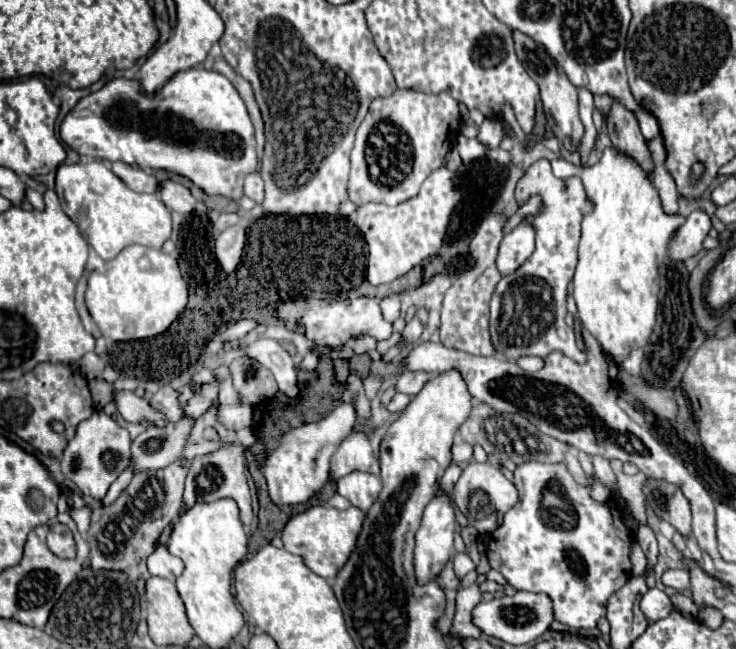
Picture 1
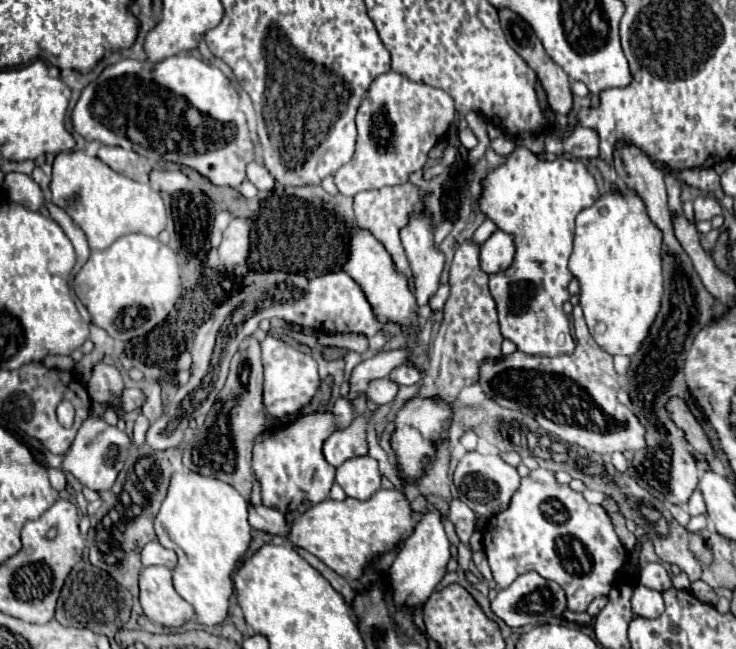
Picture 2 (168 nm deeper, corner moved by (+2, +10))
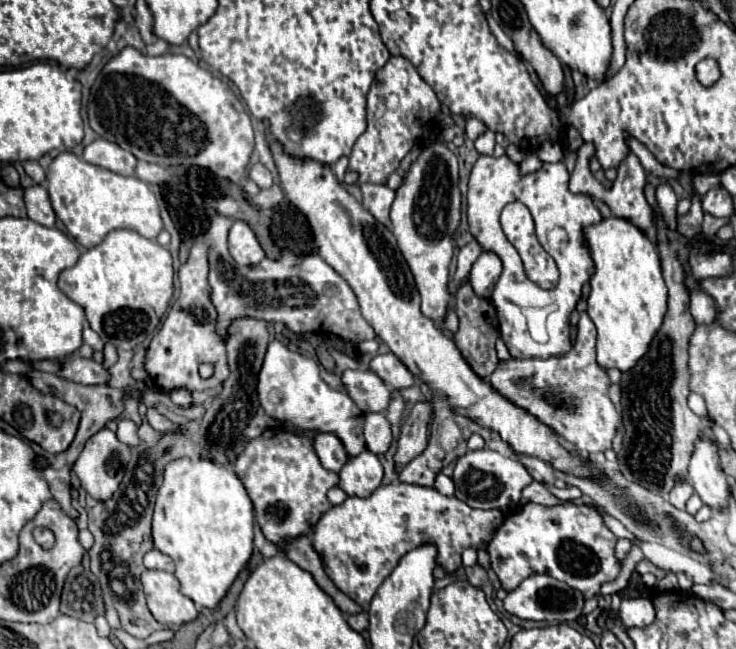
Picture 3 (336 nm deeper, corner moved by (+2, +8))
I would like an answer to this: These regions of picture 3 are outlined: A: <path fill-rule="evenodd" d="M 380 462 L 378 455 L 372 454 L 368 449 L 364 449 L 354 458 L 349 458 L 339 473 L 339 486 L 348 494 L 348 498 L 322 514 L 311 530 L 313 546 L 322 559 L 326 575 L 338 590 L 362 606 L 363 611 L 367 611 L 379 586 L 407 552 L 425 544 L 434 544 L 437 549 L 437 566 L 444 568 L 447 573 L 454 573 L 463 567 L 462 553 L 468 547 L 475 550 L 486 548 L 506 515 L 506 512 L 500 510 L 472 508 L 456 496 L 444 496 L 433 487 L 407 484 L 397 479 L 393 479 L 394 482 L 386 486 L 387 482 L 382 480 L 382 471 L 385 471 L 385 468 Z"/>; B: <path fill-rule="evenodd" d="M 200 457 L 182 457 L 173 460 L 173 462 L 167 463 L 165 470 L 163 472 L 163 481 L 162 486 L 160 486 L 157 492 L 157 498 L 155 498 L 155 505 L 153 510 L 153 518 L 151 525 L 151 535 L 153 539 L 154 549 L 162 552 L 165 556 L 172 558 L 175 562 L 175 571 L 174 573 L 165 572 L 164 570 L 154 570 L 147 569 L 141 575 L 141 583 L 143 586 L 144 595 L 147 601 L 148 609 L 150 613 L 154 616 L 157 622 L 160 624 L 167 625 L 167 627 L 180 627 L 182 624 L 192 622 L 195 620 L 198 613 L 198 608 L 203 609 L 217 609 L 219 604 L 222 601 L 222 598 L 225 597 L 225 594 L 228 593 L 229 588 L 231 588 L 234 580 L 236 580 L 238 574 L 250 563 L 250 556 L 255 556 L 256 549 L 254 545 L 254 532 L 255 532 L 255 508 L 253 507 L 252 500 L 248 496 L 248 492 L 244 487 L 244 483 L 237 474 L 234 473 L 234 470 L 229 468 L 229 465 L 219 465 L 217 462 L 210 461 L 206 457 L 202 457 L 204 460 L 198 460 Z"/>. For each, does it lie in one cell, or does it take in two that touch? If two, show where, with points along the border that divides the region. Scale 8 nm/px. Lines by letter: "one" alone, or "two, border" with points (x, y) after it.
A: two, border (384, 483), (367, 497), (348, 497)
B: two, border (174, 573), (175, 578), (179, 582), (179, 589), (198, 607)

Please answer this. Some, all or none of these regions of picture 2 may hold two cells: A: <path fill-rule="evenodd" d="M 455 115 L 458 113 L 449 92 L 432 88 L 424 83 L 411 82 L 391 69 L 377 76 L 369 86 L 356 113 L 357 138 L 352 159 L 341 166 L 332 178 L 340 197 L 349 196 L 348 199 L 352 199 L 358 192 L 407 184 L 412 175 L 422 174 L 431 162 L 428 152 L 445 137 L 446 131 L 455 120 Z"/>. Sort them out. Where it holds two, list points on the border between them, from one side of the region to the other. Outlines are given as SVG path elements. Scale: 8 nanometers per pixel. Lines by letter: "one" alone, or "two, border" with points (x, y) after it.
A: one

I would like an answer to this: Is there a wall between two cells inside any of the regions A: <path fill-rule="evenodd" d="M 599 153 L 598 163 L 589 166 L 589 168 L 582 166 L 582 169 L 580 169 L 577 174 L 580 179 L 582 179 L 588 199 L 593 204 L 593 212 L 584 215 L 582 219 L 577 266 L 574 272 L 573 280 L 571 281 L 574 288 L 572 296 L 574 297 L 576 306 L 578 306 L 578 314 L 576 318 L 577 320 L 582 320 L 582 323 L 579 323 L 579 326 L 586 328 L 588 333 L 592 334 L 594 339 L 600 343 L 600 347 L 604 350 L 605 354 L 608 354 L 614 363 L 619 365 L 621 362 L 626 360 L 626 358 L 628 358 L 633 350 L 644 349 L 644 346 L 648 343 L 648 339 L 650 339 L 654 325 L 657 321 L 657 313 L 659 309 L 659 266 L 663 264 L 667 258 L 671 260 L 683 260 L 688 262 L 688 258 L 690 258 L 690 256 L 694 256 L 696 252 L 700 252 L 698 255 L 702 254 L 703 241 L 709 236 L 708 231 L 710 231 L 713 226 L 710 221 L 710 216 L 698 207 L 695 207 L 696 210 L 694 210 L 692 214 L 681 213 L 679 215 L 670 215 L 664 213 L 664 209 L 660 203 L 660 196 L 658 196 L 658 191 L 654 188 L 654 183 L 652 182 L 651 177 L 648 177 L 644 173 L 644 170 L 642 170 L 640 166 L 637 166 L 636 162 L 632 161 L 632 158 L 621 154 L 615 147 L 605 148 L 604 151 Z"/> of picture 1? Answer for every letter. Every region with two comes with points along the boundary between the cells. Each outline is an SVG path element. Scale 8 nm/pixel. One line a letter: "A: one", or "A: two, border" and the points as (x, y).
A: two, border (686, 214), (684, 221), (670, 238), (668, 257)

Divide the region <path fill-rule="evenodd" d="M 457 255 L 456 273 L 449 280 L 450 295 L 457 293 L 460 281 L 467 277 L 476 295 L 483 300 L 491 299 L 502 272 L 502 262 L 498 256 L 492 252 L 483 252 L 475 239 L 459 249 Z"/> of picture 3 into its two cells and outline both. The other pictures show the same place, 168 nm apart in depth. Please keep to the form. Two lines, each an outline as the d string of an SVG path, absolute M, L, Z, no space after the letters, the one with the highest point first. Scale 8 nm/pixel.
M475 239L468 244L464 245L463 248L459 249L457 254L457 269L456 273L453 274L451 280L449 280L449 291L450 295L457 293L458 285L462 279L469 276L471 266L482 254L482 247Z
M482 252L479 258L471 266L469 272L469 283L475 294L483 300L491 299L500 273L502 272L502 262L496 254L492 252Z

